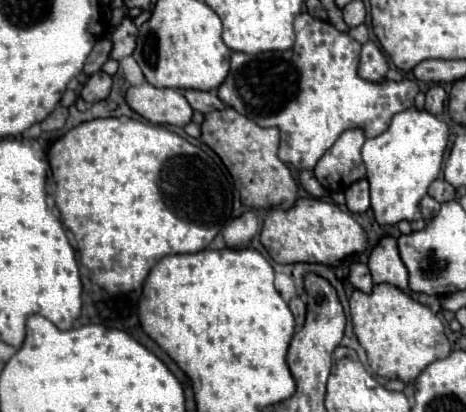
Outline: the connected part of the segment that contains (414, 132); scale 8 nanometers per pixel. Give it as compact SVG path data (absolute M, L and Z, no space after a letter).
M416 106L392 116L386 132L364 142L362 158L368 170L372 210L380 224L398 224L400 220L418 220L418 202L428 186L438 178L442 156L448 144L448 126L438 116Z

